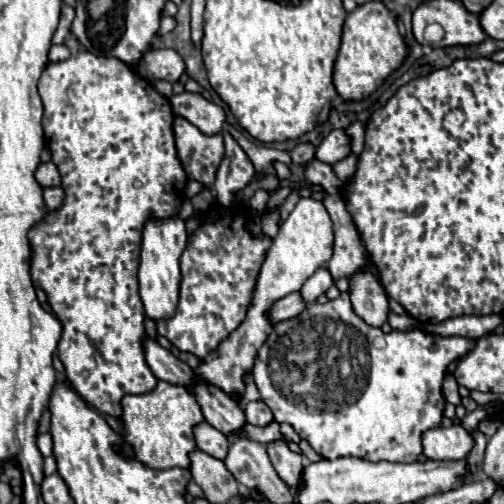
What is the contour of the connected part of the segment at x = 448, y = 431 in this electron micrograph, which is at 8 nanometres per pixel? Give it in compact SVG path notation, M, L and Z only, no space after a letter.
M452 424L450 428L436 426L422 434L422 454L430 460L462 460L472 446L474 446L472 436L460 424Z

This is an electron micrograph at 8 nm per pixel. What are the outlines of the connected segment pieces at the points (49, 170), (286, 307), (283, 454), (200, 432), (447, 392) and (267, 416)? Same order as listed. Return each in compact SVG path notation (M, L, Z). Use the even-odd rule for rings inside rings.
M42 162L36 168L34 176L40 186L60 186L60 172L52 162Z
M292 292L292 294L276 300L270 306L268 318L270 318L270 322L282 322L282 320L298 316L302 312L302 308L304 308L304 302L300 298L300 292Z
M274 440L266 444L270 462L274 466L274 470L278 472L278 476L286 482L286 484L294 484L294 480L298 480L298 472L302 472L302 456L294 454L286 440Z
M206 420L194 426L194 438L196 438L196 446L202 452L206 452L218 460L226 458L226 448L230 446L228 438L222 432L218 432L214 426L206 424Z
M444 374L444 384L442 384L442 394L446 402L452 402L454 406L460 404L460 394L458 394L458 384L454 382L452 374Z
M262 400L248 402L246 408L244 408L244 414L246 414L246 420L250 424L256 424L256 426L266 426L266 424L270 424L274 420L270 408Z

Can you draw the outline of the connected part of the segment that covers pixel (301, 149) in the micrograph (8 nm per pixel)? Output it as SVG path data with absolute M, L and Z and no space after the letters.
M302 142L292 150L292 162L298 166L310 162L312 158L314 158L314 144L310 144L310 142Z

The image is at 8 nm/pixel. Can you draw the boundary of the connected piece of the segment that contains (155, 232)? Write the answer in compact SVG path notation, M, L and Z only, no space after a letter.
M150 220L142 234L142 254L140 254L140 272L138 286L144 312L150 320L164 320L174 316L178 304L178 286L180 286L180 256L186 248L188 234L184 220Z

